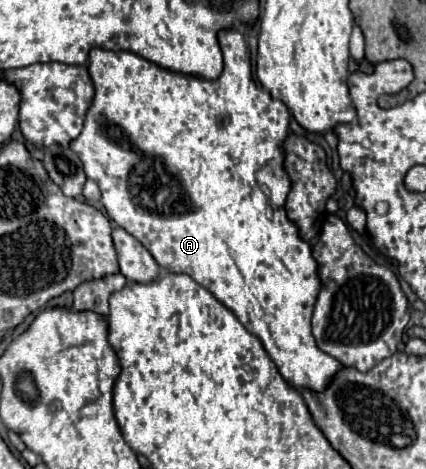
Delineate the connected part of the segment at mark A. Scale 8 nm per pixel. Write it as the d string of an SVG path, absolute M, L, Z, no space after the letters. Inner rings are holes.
M227 28L227 30L217 32L217 40L219 40L223 60L225 60L225 68L217 80L199 80L199 76L187 76L187 74L165 70L165 68L161 68L161 66L157 66L157 64L153 64L133 52L123 52L123 50L111 52L111 50L103 50L103 48L91 48L87 70L89 70L89 78L95 88L95 96L93 96L93 102L91 102L87 114L85 114L83 132L75 140L71 140L69 148L81 158L87 178L97 182L97 186L101 188L101 194L103 194L101 204L107 210L107 216L111 220L115 220L121 228L125 228L131 236L135 236L155 256L155 262L161 268L189 274L197 284L205 286L223 306L227 306L237 316L237 320L247 328L247 332L251 332L253 336L257 336L261 340L265 352L269 354L269 358L277 366L279 374L283 376L283 380L291 388L295 388L295 390L307 388L311 392L323 392L323 390L327 390L333 376L343 366L339 360L335 360L333 356L319 350L315 344L315 338L311 334L313 306L317 302L317 294L321 288L321 280L319 280L319 272L317 272L319 264L313 258L311 246L299 236L299 226L295 222L291 222L285 212L285 198L291 190L291 180L283 168L283 162L285 162L283 142L289 134L291 114L283 102L273 100L261 86L255 84L253 74L249 70L251 68L249 46L247 46L243 34L237 28Z

